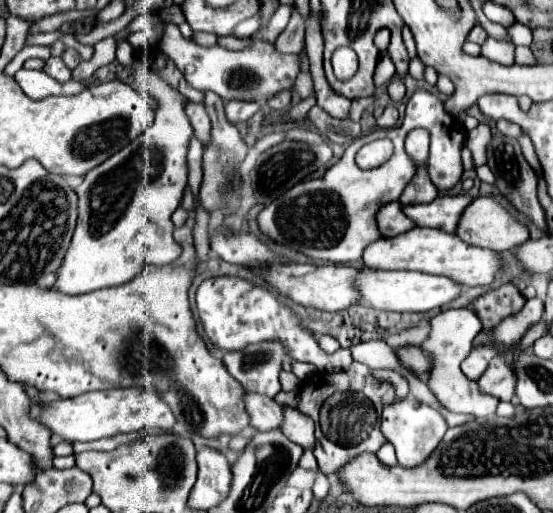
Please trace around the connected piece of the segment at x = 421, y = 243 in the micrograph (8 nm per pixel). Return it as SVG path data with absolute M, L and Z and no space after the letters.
M399 201L385 203L377 211L375 221L377 221L379 233L383 237L379 237L377 241L373 241L365 247L365 251L363 251L365 267L371 267L371 269L407 269L407 271L443 275L443 277L453 279L459 285L469 285L469 287L489 285L495 279L497 271L501 269L501 255L495 251L471 247L471 245L463 243L453 233L445 233L439 229L415 227L415 223L411 223L411 219L407 219L403 215Z

